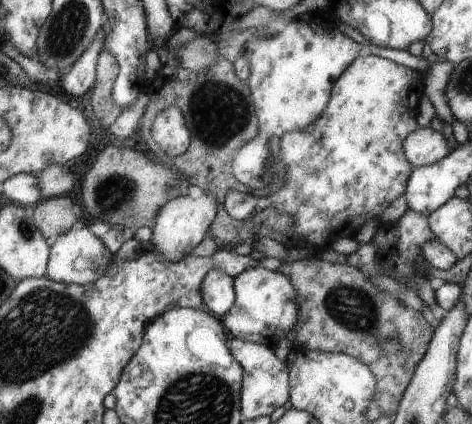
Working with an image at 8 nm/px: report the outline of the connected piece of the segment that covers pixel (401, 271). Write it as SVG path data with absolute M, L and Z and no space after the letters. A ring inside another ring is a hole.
M410 207L398 218L398 220L381 223L376 230L370 244L375 246L375 262L383 272L406 288L414 290L418 295L418 287L415 287L408 279L424 279L430 281L429 262L423 257L421 247L428 241L436 240L437 236L431 229L429 216L412 210Z

